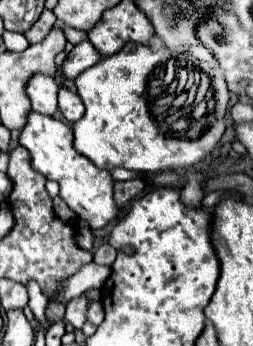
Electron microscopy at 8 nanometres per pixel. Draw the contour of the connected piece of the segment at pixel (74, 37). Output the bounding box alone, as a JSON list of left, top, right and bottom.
[57,24,87,46]

